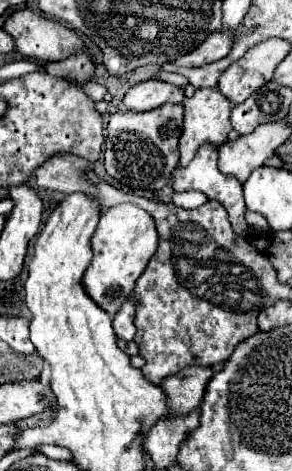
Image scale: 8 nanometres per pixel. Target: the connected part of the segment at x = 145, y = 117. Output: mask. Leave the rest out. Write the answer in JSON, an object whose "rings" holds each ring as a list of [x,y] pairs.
{"rings":[[[163,104],[147,112],[121,112],[111,114],[105,138],[105,170],[121,186],[131,190],[159,190],[179,162],[177,142],[183,130],[183,106]]]}

